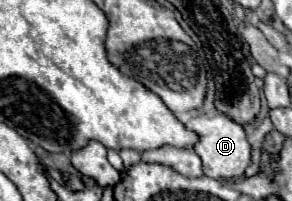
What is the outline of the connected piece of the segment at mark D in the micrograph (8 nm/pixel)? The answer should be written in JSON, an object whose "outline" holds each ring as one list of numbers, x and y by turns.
{"outline":[[200,114,194,116,184,124,188,130,192,130,198,136,198,144,192,146,192,150,202,160,202,172,210,178,236,178,242,176,244,170,250,164,250,144,246,138,246,130,240,128,240,124,232,124,226,116,220,114]]}

